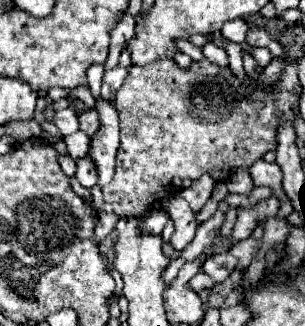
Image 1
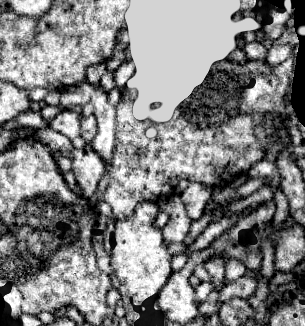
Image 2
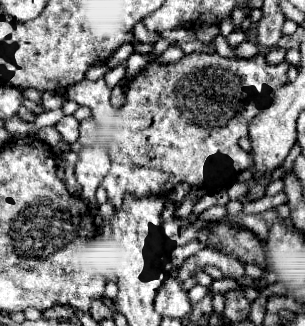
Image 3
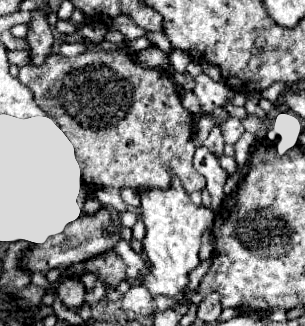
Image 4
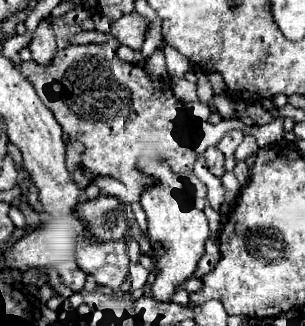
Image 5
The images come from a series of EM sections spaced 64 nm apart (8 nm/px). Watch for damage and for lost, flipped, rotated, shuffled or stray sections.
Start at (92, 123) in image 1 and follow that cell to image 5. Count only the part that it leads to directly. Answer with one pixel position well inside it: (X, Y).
(215, 159)

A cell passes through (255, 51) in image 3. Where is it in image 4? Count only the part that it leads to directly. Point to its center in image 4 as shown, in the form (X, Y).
(72, 50)

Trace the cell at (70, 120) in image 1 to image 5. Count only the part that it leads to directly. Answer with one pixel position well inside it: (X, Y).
(231, 139)

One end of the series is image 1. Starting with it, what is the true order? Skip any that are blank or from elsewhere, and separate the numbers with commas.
1, 2, 3, 4, 5

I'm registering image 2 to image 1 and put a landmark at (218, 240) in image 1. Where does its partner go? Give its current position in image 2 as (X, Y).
(218, 240)

